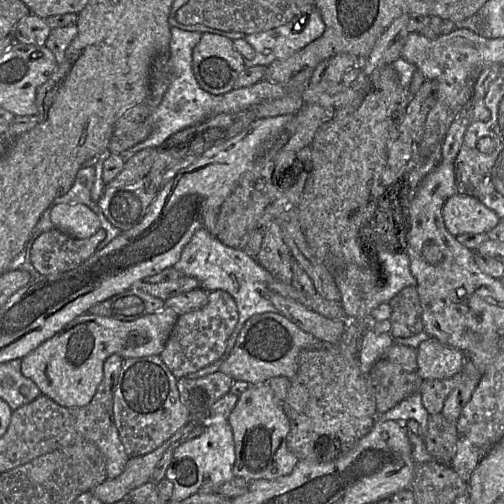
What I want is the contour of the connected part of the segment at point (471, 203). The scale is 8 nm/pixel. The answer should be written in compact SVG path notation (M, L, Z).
M460 193L445 201L442 217L446 229L453 236L487 234L500 221L498 215L477 198Z

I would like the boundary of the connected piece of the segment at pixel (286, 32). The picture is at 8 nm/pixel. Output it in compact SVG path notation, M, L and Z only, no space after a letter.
M315 8L307 15L305 21L303 15L294 22L290 22L268 31L253 34L245 34L244 39L254 48L255 56L250 60L245 60L246 67L268 66L275 60L283 60L302 49L312 41L319 38L325 30L325 24L319 11Z

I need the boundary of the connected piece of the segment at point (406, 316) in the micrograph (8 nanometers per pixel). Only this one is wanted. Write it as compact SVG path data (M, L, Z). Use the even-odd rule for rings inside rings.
M416 286L399 291L389 302L393 338L409 338L423 331L421 304Z

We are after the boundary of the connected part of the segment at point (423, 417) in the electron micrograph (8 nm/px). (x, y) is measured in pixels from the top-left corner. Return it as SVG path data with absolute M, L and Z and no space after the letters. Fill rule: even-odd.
M416 392L396 406L376 417L376 421L394 420L397 422L406 422L415 420L420 426L420 436L424 438L428 428L429 413L422 403L421 395Z

